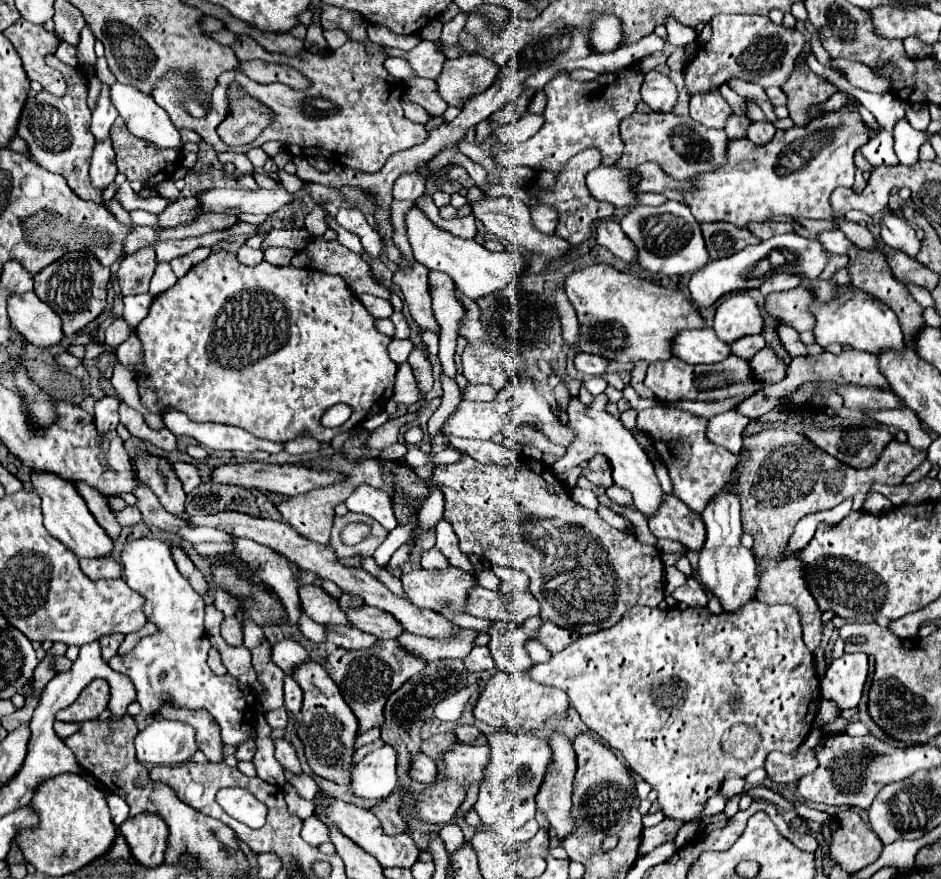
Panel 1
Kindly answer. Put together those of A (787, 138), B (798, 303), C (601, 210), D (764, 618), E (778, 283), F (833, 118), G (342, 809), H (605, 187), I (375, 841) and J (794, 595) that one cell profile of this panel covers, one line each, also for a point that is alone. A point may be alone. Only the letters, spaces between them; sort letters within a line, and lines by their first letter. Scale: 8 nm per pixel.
A F
B
C
D
E
G I
H
J

